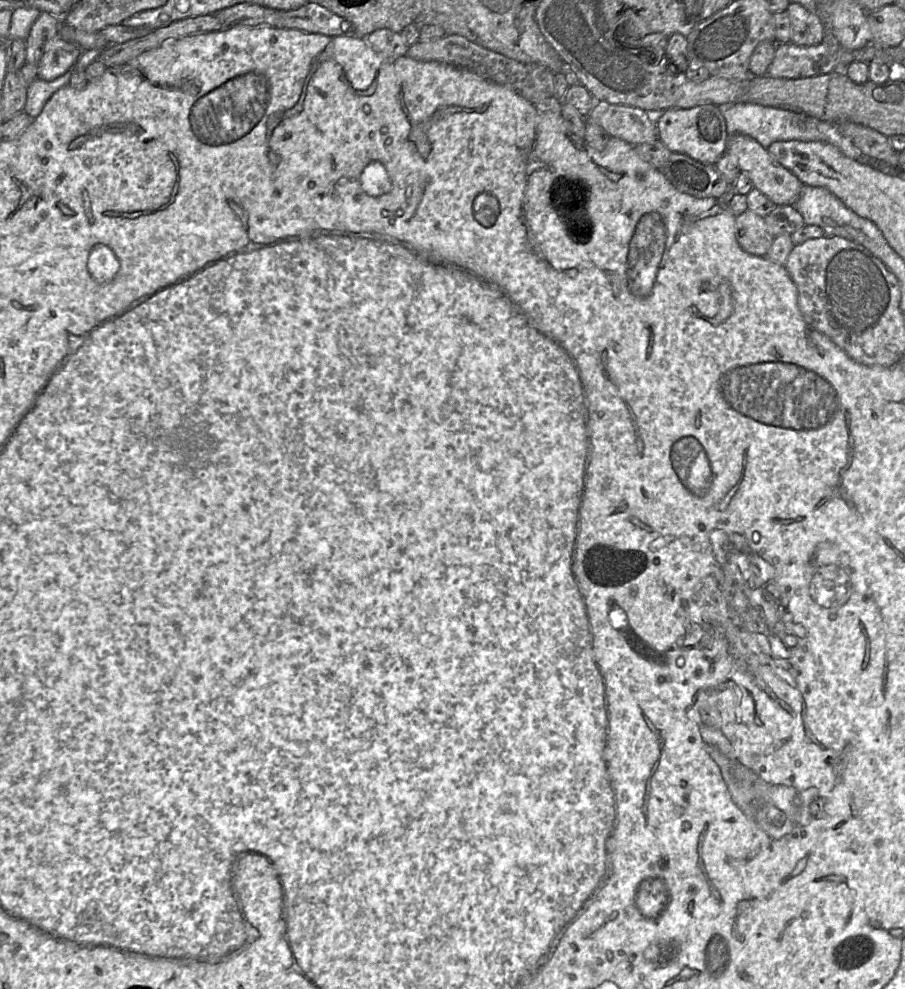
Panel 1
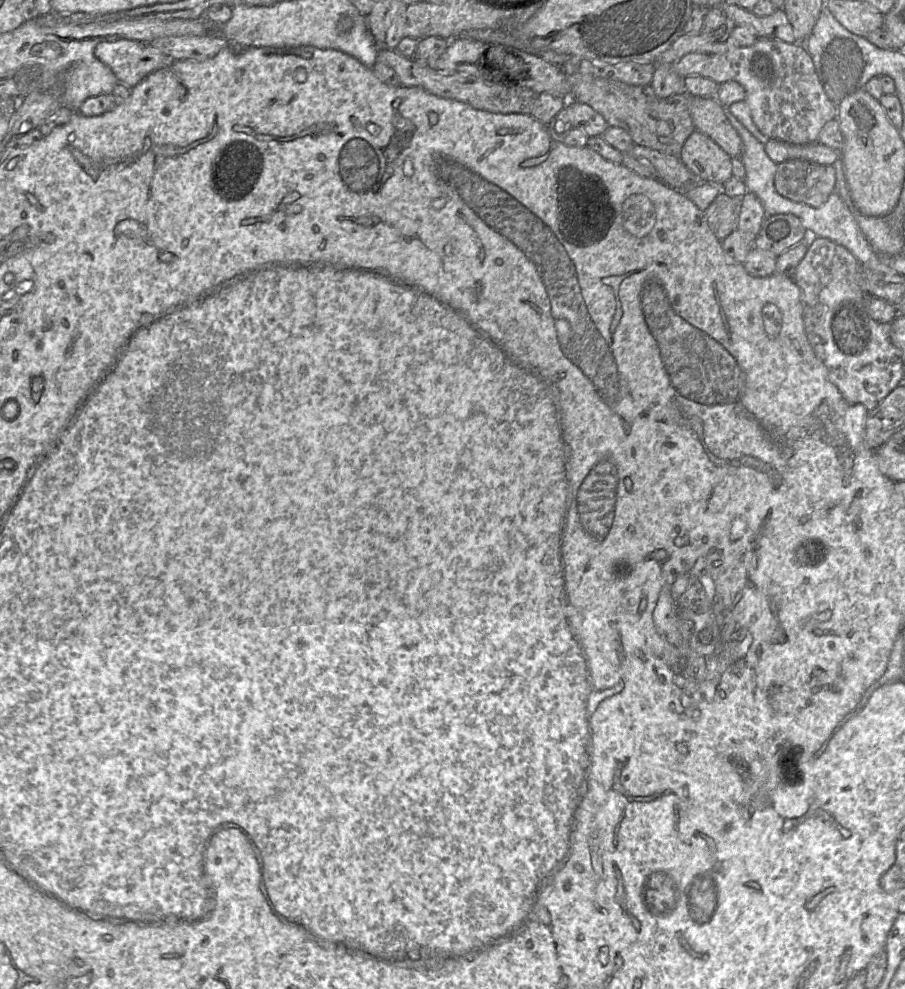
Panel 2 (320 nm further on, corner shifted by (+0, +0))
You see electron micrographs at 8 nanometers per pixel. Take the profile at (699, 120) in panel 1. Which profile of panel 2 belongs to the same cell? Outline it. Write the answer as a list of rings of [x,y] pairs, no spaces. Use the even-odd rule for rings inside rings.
[[[694,130],[685,141],[680,160],[702,183],[722,186],[732,175],[732,158],[711,138]]]

